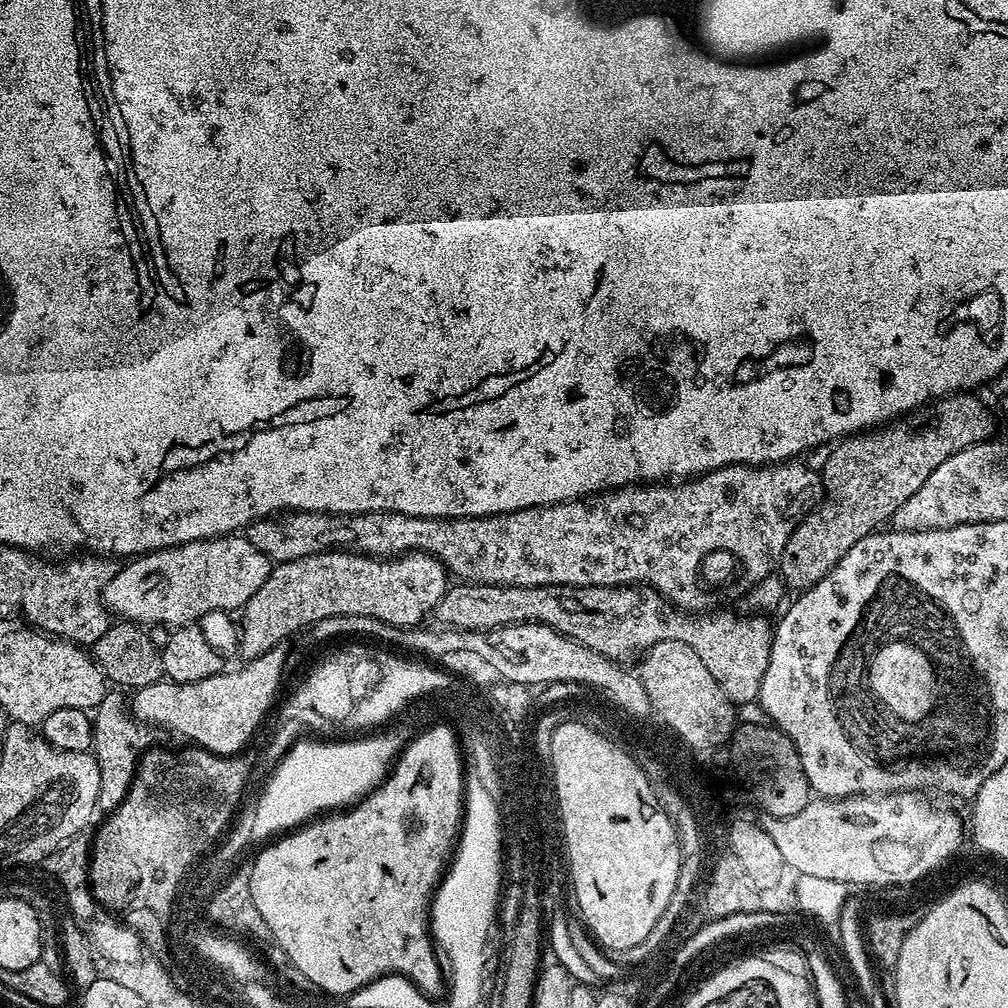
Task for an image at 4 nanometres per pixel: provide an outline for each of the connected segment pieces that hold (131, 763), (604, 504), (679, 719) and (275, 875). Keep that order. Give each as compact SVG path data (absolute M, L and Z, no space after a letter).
M109 690L92 716L92 747L96 761L100 766L100 802L101 813L115 810L124 801L124 795L130 790L132 777L136 774L136 765L140 757L153 747L152 740L158 735L155 727L140 723L132 715L123 691Z
M793 458L787 462L778 464L726 464L722 468L715 468L713 472L706 472L703 476L689 478L683 482L645 482L598 492L590 496L585 496L579 500L565 500L563 504L553 504L542 508L523 508L517 512L503 512L497 516L462 516L459 518L437 518L434 516L411 516L410 514L398 514L397 512L354 512L351 514L329 514L326 512L289 512L287 514L277 515L275 518L261 518L253 520L246 529L246 535L262 554L266 554L269 560L276 564L285 564L294 558L306 558L310 554L319 552L330 552L333 550L351 550L360 552L363 556L378 556L381 558L391 558L393 556L403 556L405 552L428 552L435 556L449 573L457 581L467 582L469 584L500 584L504 588L533 588L534 586L574 586L575 588L589 588L590 586L606 586L607 588L623 588L625 586L647 586L652 588L659 596L664 597L669 604L673 602L698 602L698 592L688 592L690 586L694 590L694 580L696 580L696 564L700 562L702 556L716 554L730 550L734 558L728 558L728 570L730 574L738 574L736 580L732 582L734 576L720 576L722 584L749 584L754 587L758 582L769 579L777 567L782 550L794 534L794 530L800 524L800 521L813 511L825 499L824 481L821 473L812 468L807 468L804 464L799 464L799 459Z
M658 642L643 653L641 660L644 661L640 668L638 667L638 675L642 686L652 694L652 700L655 700L660 712L664 713L664 719L668 720L685 740L697 745L720 746L733 735L732 723L736 720L737 709L729 704L718 682L710 678L710 670L702 666L702 658L698 658L698 654L694 654L694 650L686 646L686 642Z
M442 726L436 732L428 732L428 736L412 742L412 752L404 756L404 764L400 764L400 772L392 776L392 784L388 784L384 792L373 788L372 800L368 800L368 804L364 804L360 812L352 812L352 816L344 816L341 820L328 820L328 824L320 824L320 828L293 831L280 838L285 840L262 849L260 860L251 861L250 894L254 906L258 908L258 914L262 914L269 937L273 941L276 939L277 949L281 953L291 952L291 956L300 963L307 976L311 979L318 978L325 986L330 986L332 992L344 992L344 988L355 987L355 983L367 980L368 976L376 976L377 972L388 968L400 968L400 971L408 972L408 976L416 976L420 984L431 988L440 982L440 976L436 976L436 964L432 964L432 952L428 952L428 940L424 940L424 900L428 900L428 888L432 888L432 883L442 879L442 873L449 863L444 852L448 852L448 843L452 840L452 828L462 820L462 789L466 780L462 772L460 776L460 752L456 749L456 744L458 746L458 740L451 727Z

